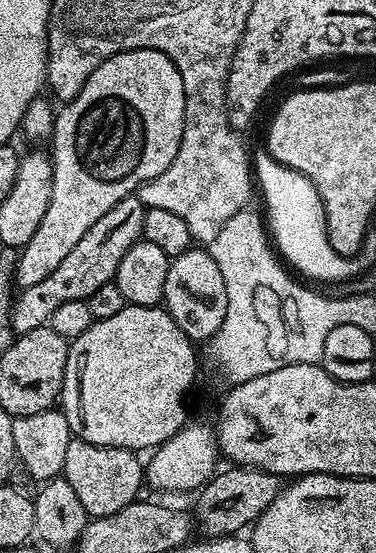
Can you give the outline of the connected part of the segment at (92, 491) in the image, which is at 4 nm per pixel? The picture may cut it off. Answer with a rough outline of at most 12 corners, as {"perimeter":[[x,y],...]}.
{"perimeter":[[73,439],[62,477],[88,518],[145,485],[140,454]]}

